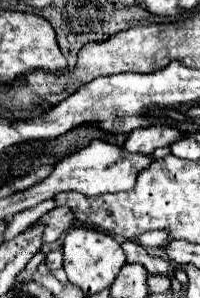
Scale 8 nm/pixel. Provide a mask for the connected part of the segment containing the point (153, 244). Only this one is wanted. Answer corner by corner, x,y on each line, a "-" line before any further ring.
159,230
159,232
141,234
141,236
137,236
133,242
139,242
141,246
147,246
147,248
157,248
157,246
163,246
165,240
167,240
167,232

